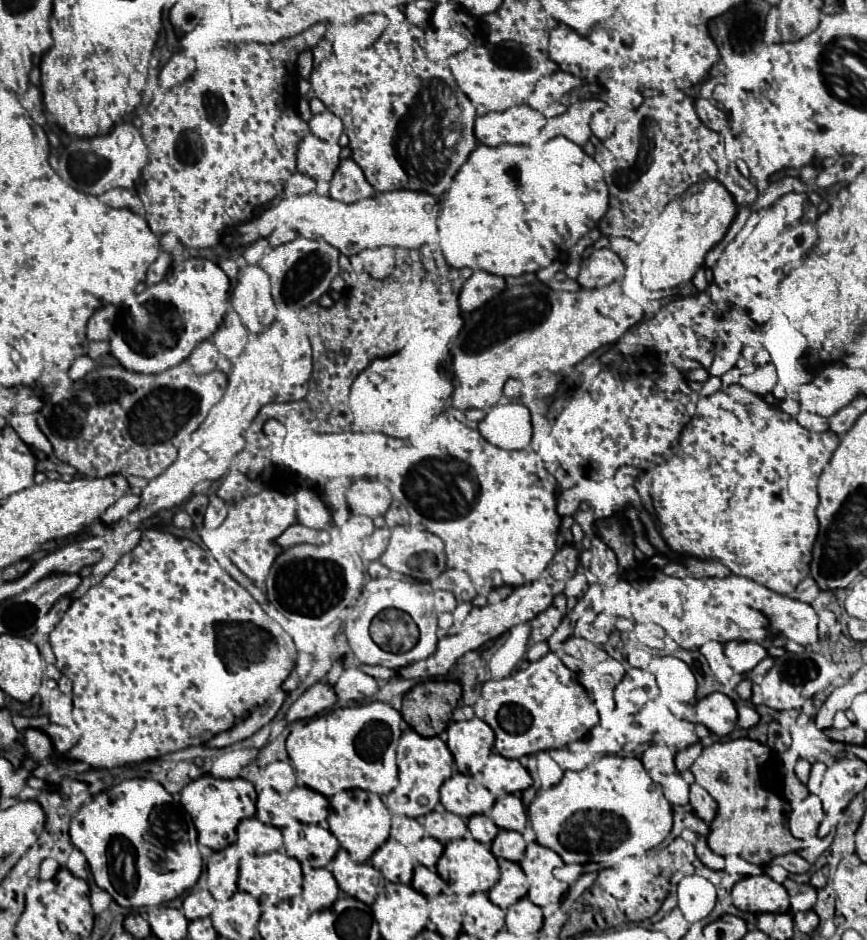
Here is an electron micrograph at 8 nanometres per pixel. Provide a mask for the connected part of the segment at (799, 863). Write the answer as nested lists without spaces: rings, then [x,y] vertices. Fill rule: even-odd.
[[[782,854],[782,856],[776,856],[772,860],[772,864],[784,866],[790,874],[802,874],[802,872],[808,872],[810,870],[810,864],[802,856],[798,856],[798,854]]]

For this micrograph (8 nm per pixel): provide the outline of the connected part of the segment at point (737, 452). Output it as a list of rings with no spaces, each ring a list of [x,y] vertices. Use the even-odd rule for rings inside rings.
[[[730,386],[730,388],[722,388],[718,392],[714,392],[712,396],[700,398],[698,400],[698,412],[696,416],[688,422],[688,426],[684,428],[672,456],[660,464],[656,468],[656,476],[652,482],[652,498],[654,498],[654,508],[662,526],[662,536],[666,540],[666,544],[680,556],[694,556],[694,558],[714,558],[720,560],[730,572],[750,578],[778,594],[792,594],[796,584],[800,580],[804,580],[810,574],[810,560],[812,560],[812,544],[816,540],[818,534],[818,518],[816,518],[816,500],[818,500],[818,492],[816,492],[816,482],[818,476],[822,472],[822,468],[828,464],[832,452],[836,450],[840,438],[834,432],[810,432],[806,428],[802,428],[794,416],[782,412],[780,408],[772,408],[768,406],[760,396],[748,392],[742,386]]]

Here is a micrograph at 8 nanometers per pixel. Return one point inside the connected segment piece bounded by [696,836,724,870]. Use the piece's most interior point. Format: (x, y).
(712, 860)

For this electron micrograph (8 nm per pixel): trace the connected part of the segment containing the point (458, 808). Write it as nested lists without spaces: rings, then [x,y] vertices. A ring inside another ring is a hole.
[[[454,774],[448,778],[440,788],[440,796],[446,810],[464,818],[472,814],[488,814],[496,802],[480,782],[466,774]]]

